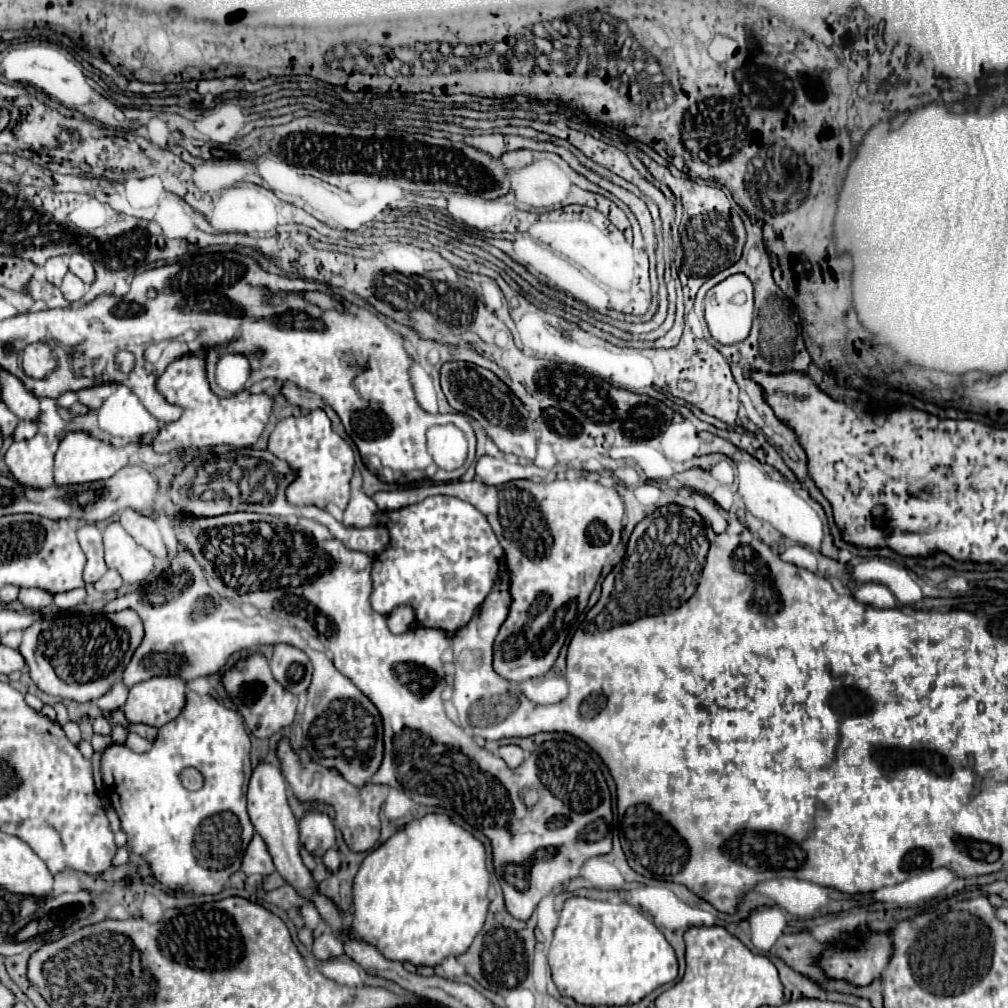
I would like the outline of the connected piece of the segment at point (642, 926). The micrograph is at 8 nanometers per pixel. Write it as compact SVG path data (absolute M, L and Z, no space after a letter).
M571 897L565 901L547 957L559 993L573 997L577 1003L589 1007L639 1003L659 985L673 981L679 971L673 947L667 943L665 935L655 927L655 923L647 919L639 909L631 907L629 903L609 903L583 897Z

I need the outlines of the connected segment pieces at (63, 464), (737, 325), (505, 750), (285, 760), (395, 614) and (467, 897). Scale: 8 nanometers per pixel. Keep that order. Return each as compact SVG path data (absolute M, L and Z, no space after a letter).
M69 431L61 439L57 455L55 455L55 483L71 485L71 483L87 483L87 481L107 479L129 463L129 455L131 455L129 447L113 447L111 443L95 439L85 431Z
M735 273L717 283L713 289L707 291L705 295L705 321L709 325L709 331L713 339L717 339L723 345L739 343L747 337L751 329L751 319L753 319L753 283L749 281L747 275Z
M501 745L499 751L497 751L497 755L501 759L505 759L507 765L511 765L511 767L521 765L523 759L525 759L525 751L519 745Z
M283 737L277 743L275 757L281 765L281 773L283 773L285 781L289 783L293 795L301 803L315 803L317 801L317 803L327 803L335 809L339 829L343 831L343 839L351 851L369 851L369 847L375 845L375 841L379 839L379 827L381 827L379 811L381 811L381 805L385 803L387 793L389 793L387 785L367 783L363 787L355 787L349 781L345 781L341 777L341 773L337 773L337 769L323 767L323 765L315 763L311 757L301 759L287 737Z
M399 605L387 615L387 625L391 633L405 633L415 623L415 611L409 605Z
M429 813L425 817L419 817L419 819L413 819L411 823L407 823L401 831L391 835L383 845L379 845L377 849L369 851L369 855L363 859L363 863L359 867L359 873L355 877L355 889L353 889L353 907L355 907L355 911L353 911L351 927L353 927L353 931L365 943L377 947L383 953L383 957L387 957L387 959L411 961L413 965L435 967L445 957L449 957L449 955L463 955L471 947L475 935L485 925L485 917L487 917L487 909L489 909L487 889L489 889L489 871L487 871L487 851L485 851L485 845L475 835L471 835L469 831L459 827L447 813Z

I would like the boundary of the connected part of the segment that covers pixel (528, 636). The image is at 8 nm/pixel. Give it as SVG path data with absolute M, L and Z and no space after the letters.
M473 479L469 483L453 481L453 483L437 483L427 487L407 487L389 493L381 491L373 495L373 501L377 503L379 511L397 511L401 507L419 503L425 497L433 497L433 495L451 495L471 503L477 511L481 511L487 517L489 525L493 527L505 551L511 607L493 645L495 671L501 677L515 683L549 673L571 631L571 621L575 621L577 615L581 615L587 607L589 595L599 579L597 575L601 575L605 559L621 543L621 521L625 509L619 493L615 489L605 489L603 485L591 483L587 479L581 481L555 479L551 483L533 483L533 481L519 479L497 487L487 487L479 479Z

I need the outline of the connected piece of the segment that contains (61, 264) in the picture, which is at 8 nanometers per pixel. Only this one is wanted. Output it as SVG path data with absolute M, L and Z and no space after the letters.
M53 257L45 263L45 277L51 285L59 287L65 273L67 273L67 259L65 257Z

